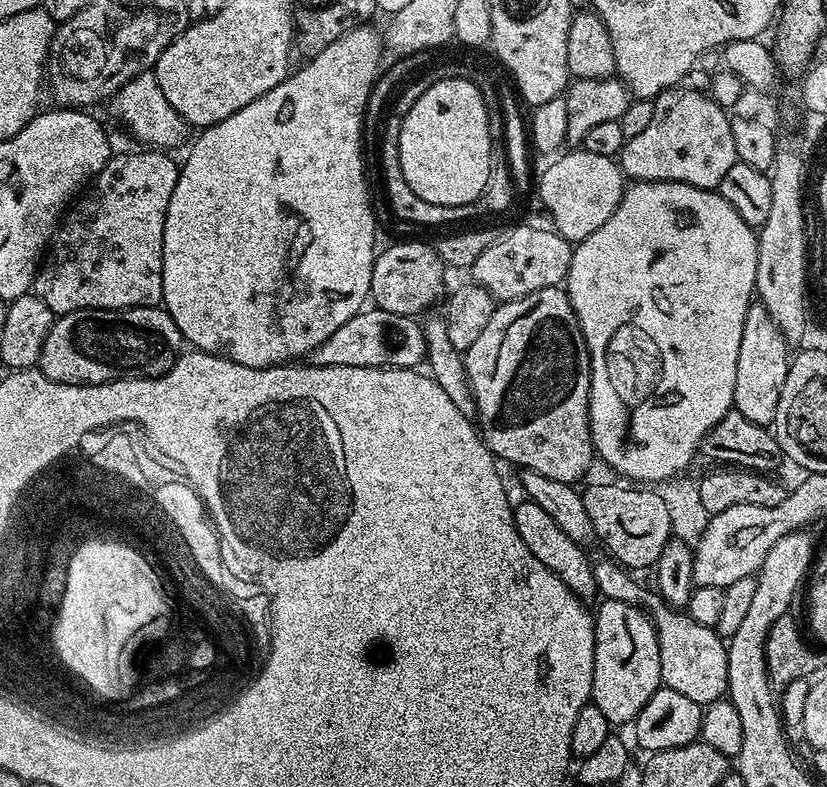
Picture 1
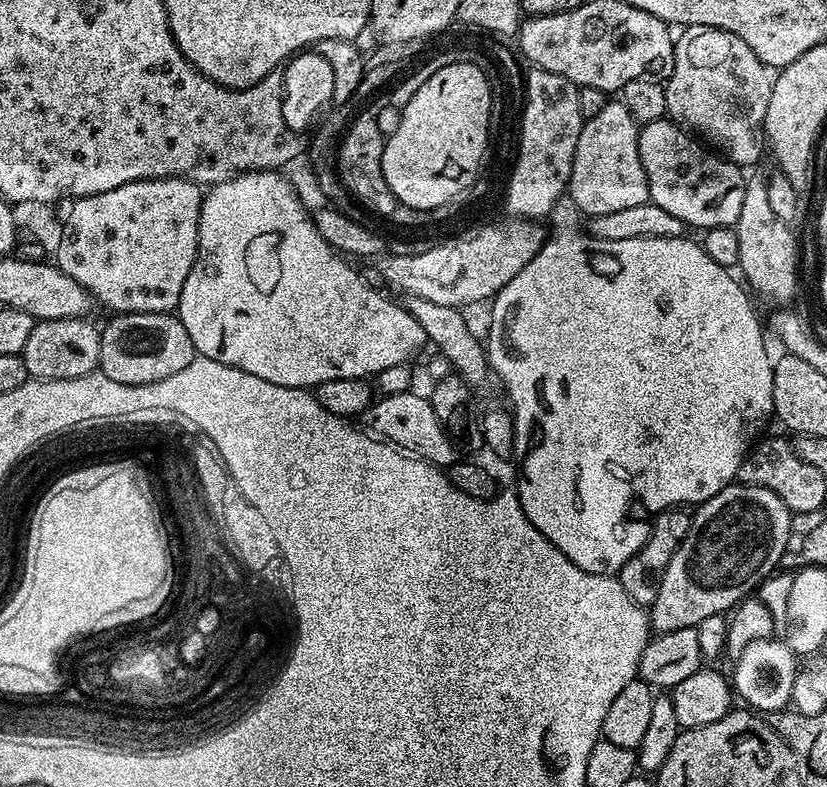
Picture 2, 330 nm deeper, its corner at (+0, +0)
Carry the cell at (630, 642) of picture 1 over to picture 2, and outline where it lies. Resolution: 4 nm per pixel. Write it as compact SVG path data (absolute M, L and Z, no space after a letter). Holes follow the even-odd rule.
M733 482L699 505L691 513L691 517L690 530L678 550L674 550L674 558L670 558L662 574L658 598L650 605L650 624L657 633L695 628L702 622L702 618L719 616L736 608L777 571L784 559L784 553L790 548L788 539L792 536L794 514L786 506L786 502L778 498L778 494L762 490L762 486L746 486Z

